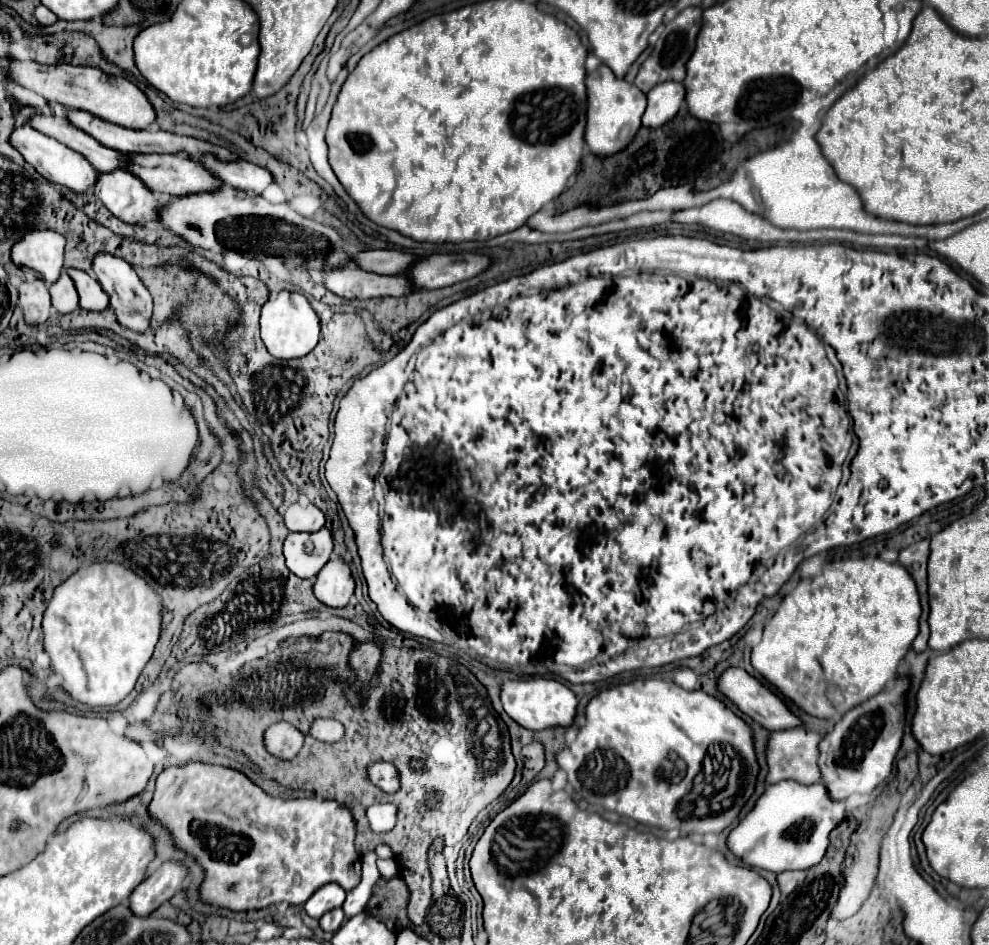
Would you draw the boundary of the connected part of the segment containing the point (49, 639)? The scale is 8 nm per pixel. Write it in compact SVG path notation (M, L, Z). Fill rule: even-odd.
M99 561L77 569L55 589L43 615L45 651L63 677L63 689L91 707L123 701L159 641L161 611L163 603L155 589L121 563Z

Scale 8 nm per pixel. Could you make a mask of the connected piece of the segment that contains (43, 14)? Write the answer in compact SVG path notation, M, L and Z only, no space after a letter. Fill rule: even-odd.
M39 5L37 11L35 11L35 17L41 25L53 25L57 21L57 15L53 15L45 5Z

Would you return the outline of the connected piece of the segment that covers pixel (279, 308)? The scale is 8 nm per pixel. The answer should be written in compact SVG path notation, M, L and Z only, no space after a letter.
M273 293L261 307L261 339L267 351L277 359L305 357L319 341L319 317L301 293Z

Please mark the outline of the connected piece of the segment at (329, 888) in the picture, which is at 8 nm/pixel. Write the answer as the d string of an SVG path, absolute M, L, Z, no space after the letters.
M327 883L319 887L303 907L309 917L319 919L323 913L341 907L343 901L345 901L345 889L337 883Z

